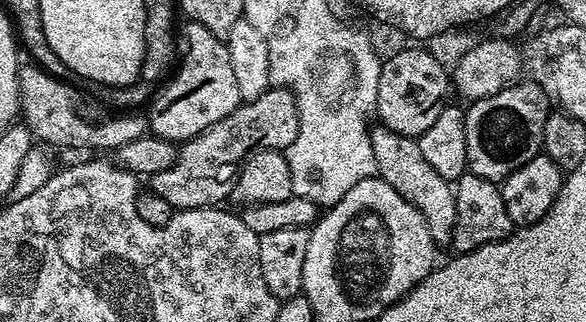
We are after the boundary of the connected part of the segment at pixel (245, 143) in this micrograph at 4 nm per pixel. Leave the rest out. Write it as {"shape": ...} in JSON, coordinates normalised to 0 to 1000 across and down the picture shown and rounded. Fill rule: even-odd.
{"shape":[[[462,267],[442,304],[411,320],[387,366],[328,422],[304,457],[302,488],[285,528],[253,550],[253,593],[271,602],[299,652],[362,646],[382,637],[398,606],[411,512],[425,475],[444,466],[485,466],[503,441],[510,404],[507,311],[486,273]]]}

